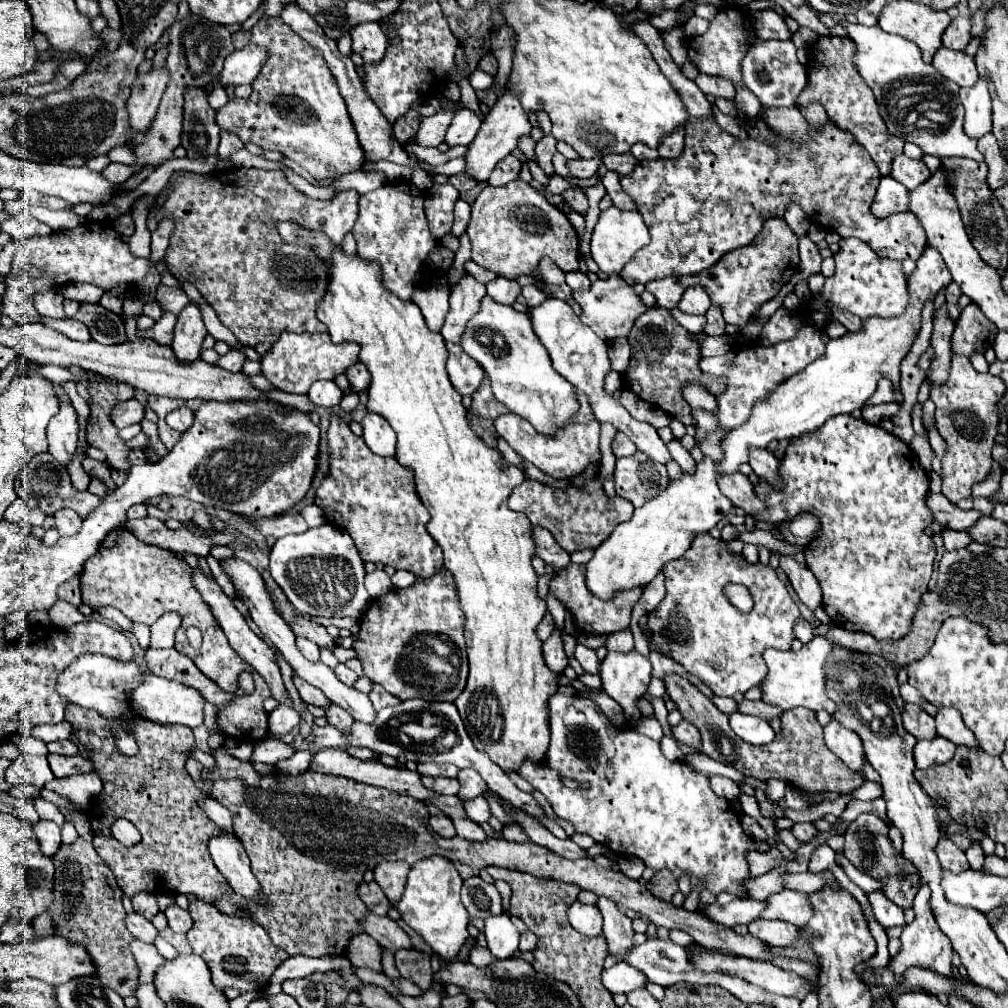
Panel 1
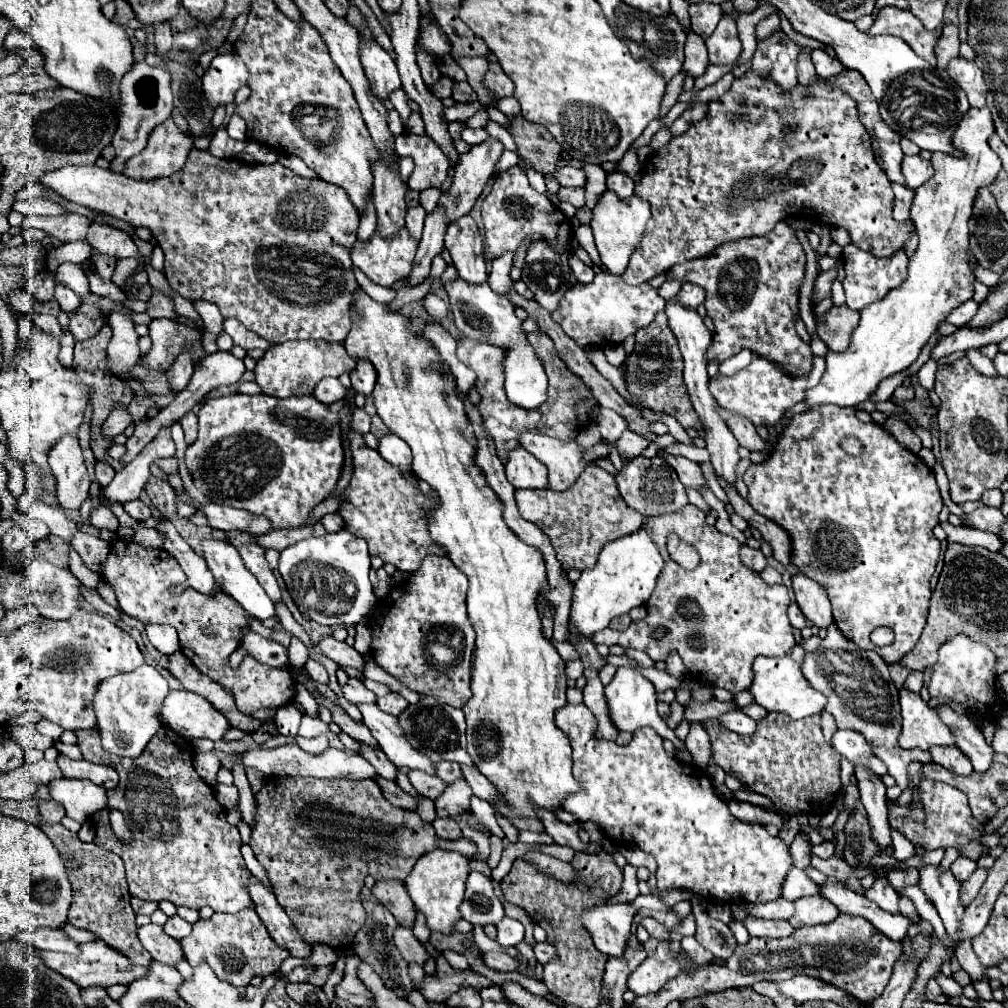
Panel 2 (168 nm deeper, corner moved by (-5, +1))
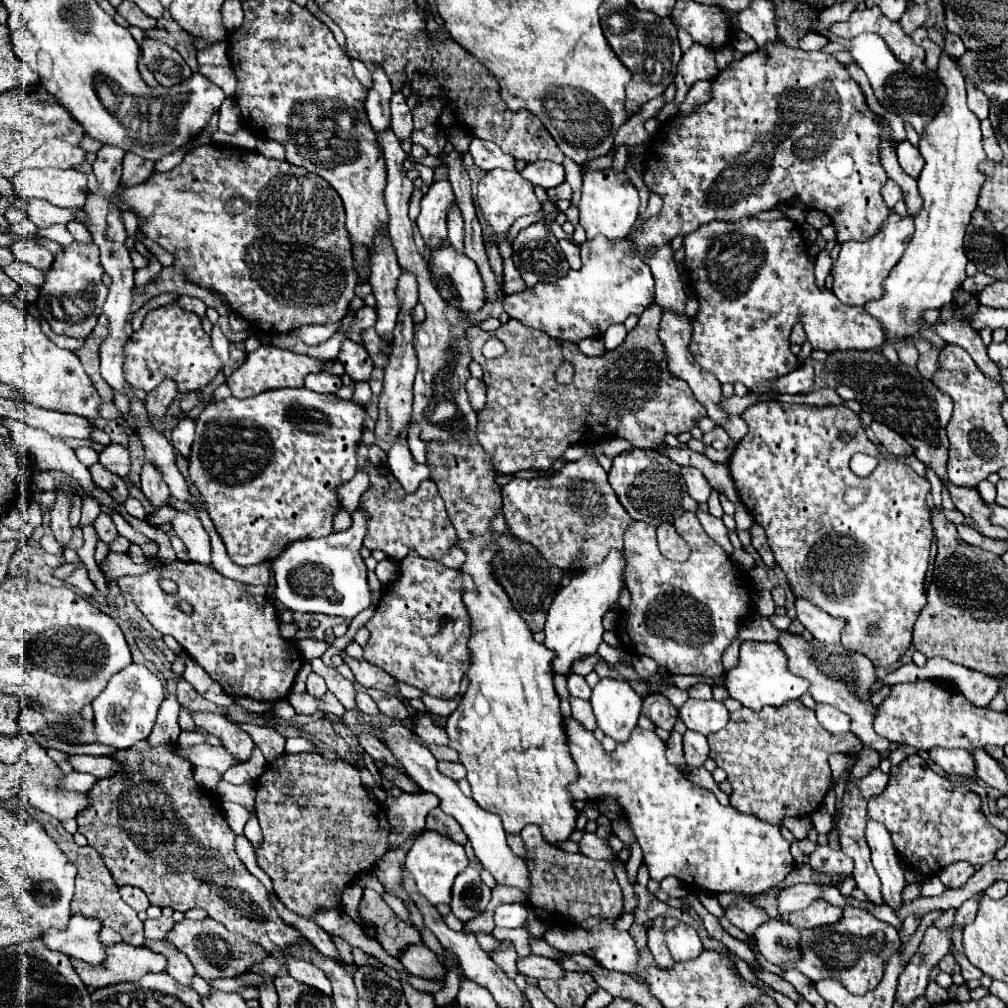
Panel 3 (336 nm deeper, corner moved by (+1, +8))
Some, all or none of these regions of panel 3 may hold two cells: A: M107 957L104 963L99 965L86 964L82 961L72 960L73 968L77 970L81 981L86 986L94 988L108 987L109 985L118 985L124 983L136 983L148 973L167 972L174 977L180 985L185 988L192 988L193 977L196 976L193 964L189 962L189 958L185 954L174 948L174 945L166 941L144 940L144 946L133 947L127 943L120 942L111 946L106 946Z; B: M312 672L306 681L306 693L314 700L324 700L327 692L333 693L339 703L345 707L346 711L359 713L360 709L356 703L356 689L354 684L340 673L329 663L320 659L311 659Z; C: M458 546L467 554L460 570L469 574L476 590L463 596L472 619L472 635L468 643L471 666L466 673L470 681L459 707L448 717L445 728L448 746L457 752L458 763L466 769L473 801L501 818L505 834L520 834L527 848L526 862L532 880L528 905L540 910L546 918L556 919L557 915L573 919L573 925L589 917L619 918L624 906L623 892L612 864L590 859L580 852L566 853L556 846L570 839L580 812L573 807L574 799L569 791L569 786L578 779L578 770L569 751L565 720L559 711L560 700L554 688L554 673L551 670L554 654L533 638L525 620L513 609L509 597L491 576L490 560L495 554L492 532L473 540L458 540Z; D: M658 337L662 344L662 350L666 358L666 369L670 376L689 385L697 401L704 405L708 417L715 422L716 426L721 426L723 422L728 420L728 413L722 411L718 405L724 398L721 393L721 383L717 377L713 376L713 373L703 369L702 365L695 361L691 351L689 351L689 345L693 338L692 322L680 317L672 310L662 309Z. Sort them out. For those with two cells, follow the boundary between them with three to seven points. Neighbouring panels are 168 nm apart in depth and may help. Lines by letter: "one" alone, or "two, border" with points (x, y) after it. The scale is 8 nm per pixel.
A: two, border (144, 947), (151, 948), (165, 958), (167, 961), (166, 971)
B: two, border (312, 672), (315, 672), (324, 681), (328, 691)
C: two, border (520, 833), (529, 823), (535, 824), (542, 838), (555, 846)
D: one

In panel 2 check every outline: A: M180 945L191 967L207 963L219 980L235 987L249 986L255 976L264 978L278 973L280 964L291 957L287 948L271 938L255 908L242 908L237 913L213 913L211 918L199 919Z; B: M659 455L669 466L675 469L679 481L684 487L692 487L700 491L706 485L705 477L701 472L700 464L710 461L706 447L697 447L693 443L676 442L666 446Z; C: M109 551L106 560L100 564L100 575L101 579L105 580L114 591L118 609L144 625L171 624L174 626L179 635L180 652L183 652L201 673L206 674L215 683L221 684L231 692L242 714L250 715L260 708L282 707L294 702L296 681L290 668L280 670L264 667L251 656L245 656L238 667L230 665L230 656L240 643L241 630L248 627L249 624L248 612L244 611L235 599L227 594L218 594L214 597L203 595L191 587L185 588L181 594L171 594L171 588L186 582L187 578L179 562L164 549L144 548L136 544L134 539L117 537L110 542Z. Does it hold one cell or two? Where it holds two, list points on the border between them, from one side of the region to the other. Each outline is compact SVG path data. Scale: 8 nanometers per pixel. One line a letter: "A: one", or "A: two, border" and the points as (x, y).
A: one
B: two, border (665, 450), (687, 457), (699, 464)
C: one

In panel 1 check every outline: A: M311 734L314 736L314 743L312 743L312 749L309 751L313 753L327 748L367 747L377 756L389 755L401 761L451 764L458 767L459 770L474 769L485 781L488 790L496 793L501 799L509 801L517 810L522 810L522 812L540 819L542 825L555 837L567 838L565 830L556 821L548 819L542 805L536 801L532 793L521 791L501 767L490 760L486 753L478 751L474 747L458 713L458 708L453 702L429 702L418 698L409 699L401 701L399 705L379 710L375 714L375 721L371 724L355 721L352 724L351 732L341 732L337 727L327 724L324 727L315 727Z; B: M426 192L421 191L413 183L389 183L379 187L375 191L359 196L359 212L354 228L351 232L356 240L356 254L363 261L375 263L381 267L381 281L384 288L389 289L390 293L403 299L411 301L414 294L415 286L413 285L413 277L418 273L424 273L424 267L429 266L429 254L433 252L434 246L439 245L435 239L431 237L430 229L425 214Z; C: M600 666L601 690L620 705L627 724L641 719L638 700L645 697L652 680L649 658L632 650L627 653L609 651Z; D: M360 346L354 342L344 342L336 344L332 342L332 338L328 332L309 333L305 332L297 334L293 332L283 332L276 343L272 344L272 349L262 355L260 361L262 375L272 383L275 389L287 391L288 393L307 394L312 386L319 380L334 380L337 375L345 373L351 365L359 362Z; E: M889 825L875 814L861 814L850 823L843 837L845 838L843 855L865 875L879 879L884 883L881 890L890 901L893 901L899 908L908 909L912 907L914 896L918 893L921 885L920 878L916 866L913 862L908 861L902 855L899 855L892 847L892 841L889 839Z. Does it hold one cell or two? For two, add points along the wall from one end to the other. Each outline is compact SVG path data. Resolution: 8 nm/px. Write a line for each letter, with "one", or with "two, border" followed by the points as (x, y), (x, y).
A: one
B: one
C: one
D: one
E: one

